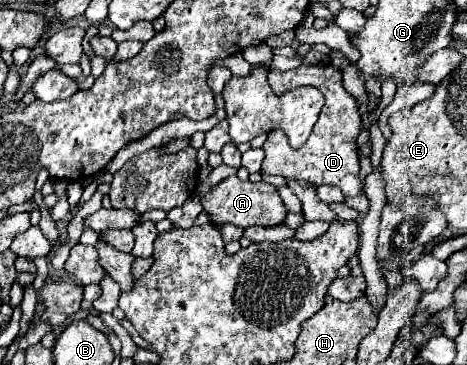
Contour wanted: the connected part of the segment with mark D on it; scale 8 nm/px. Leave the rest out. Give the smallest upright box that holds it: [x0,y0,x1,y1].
[263,64,363,196]

